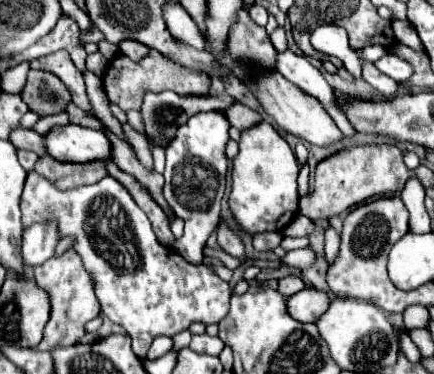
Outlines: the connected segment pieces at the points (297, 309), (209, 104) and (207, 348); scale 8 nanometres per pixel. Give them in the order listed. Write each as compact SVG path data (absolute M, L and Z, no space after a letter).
M304 288L286 300L288 314L298 322L316 322L328 310L328 304L328 296L314 288Z
M174 92L146 94L142 104L142 118L146 126L146 136L152 146L166 146L180 124L184 124L192 114L208 110L228 110L234 106L232 96L206 96L206 98L182 98Z
M200 334L200 336L192 336L190 348L194 352L200 354L210 354L210 356L218 356L224 348L224 342L218 336L208 336L208 334Z

